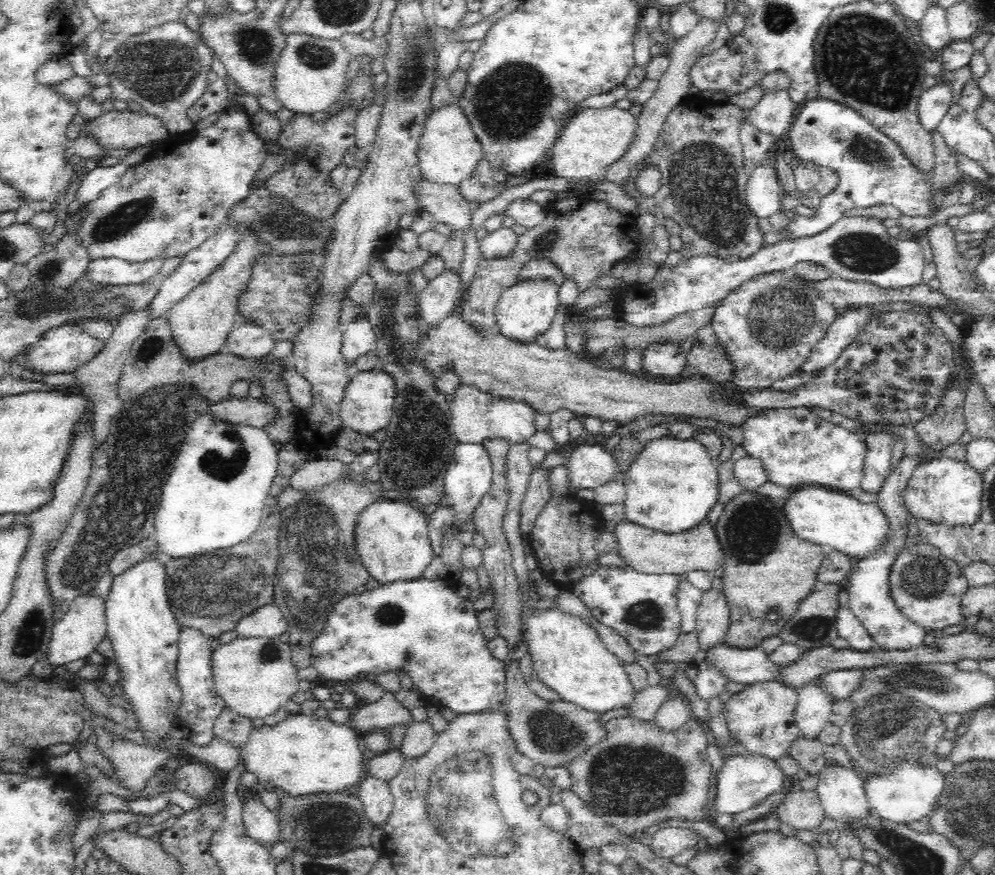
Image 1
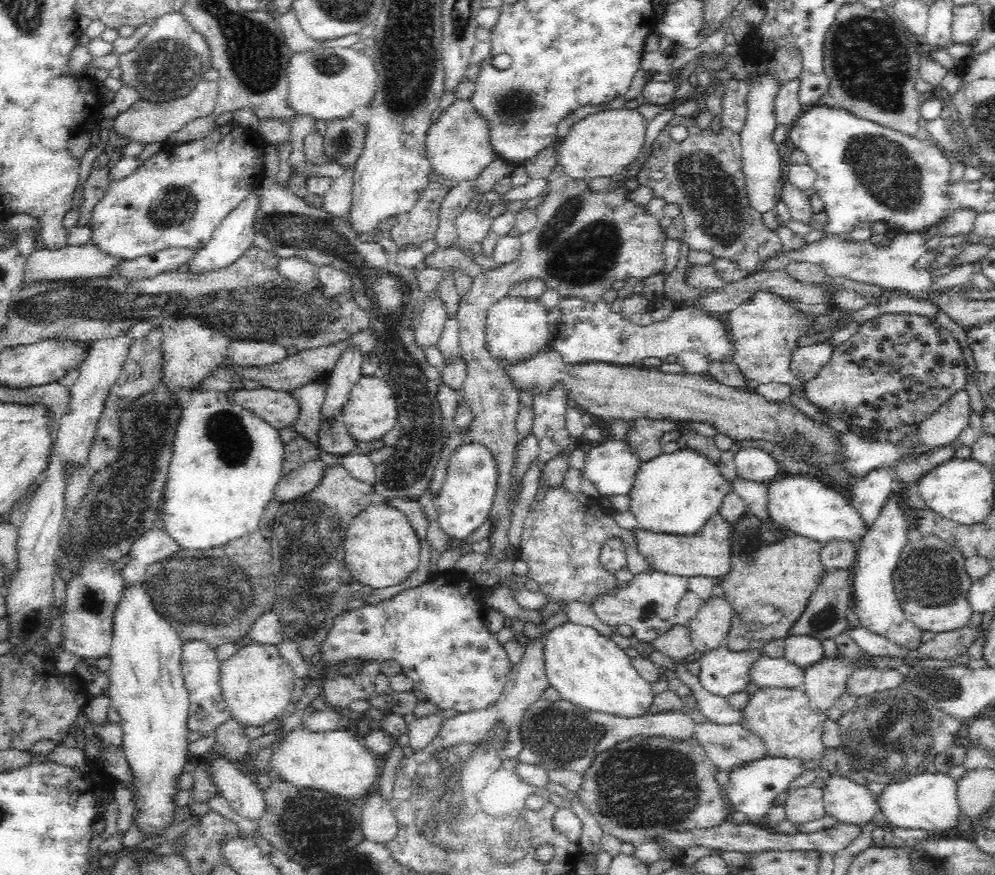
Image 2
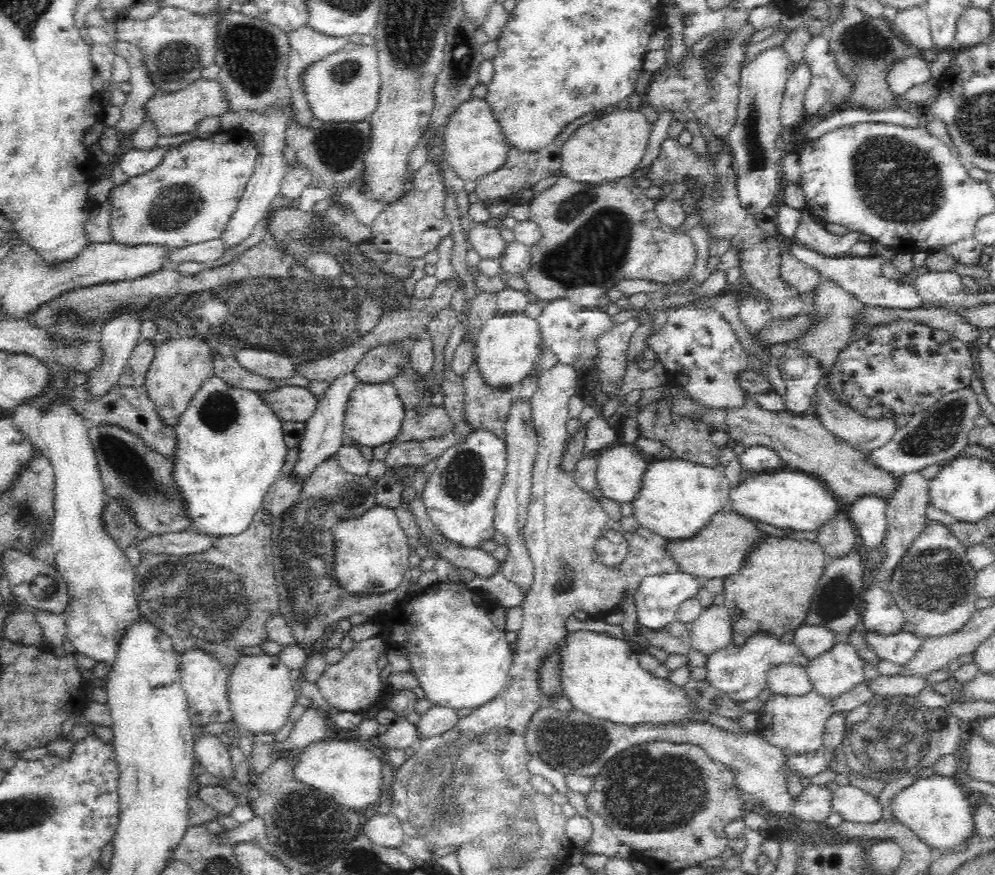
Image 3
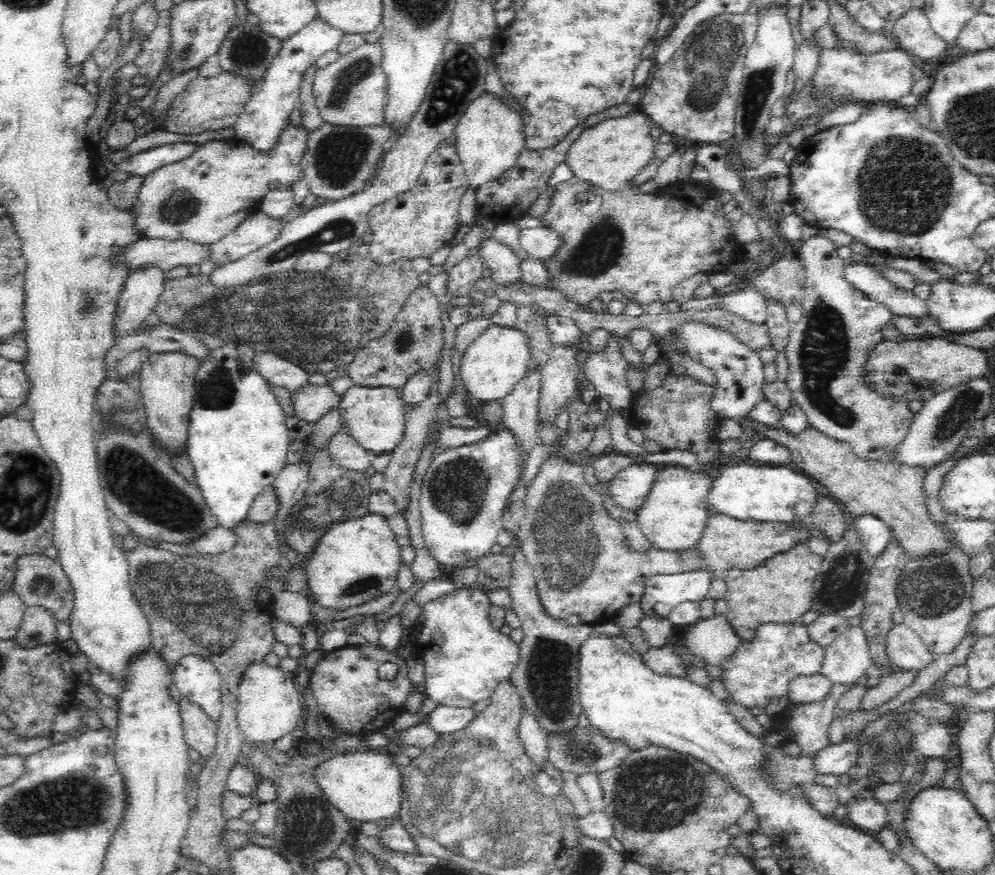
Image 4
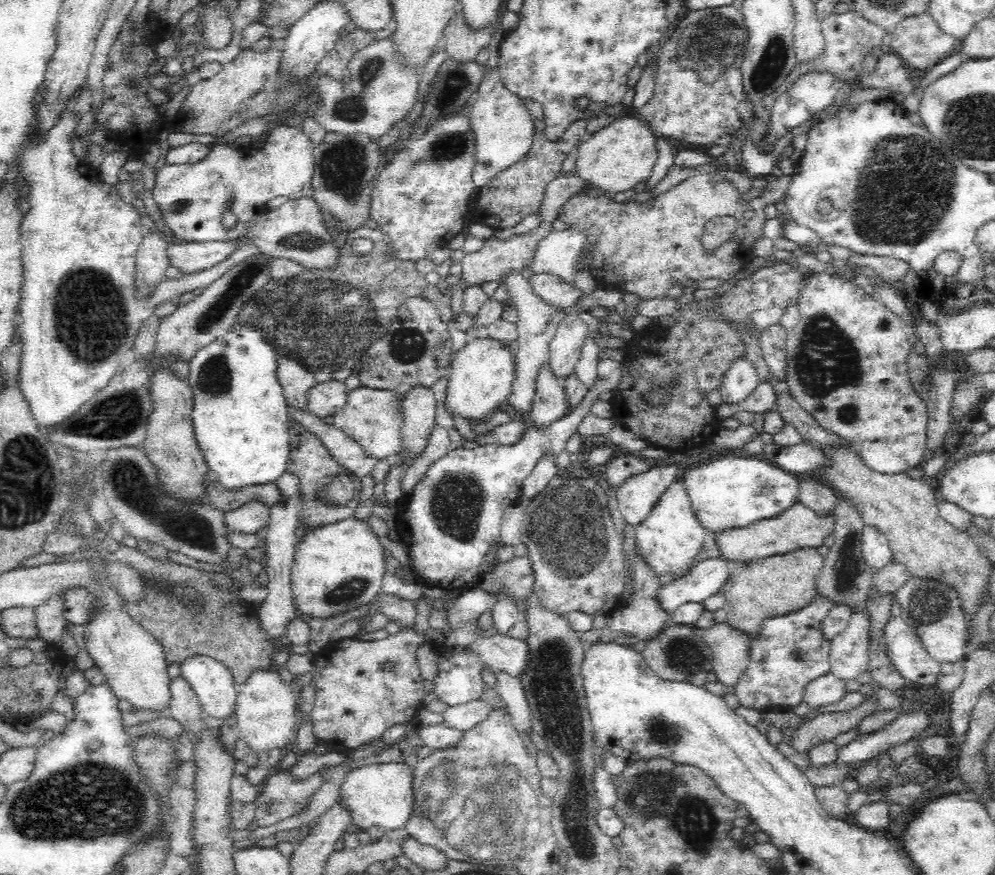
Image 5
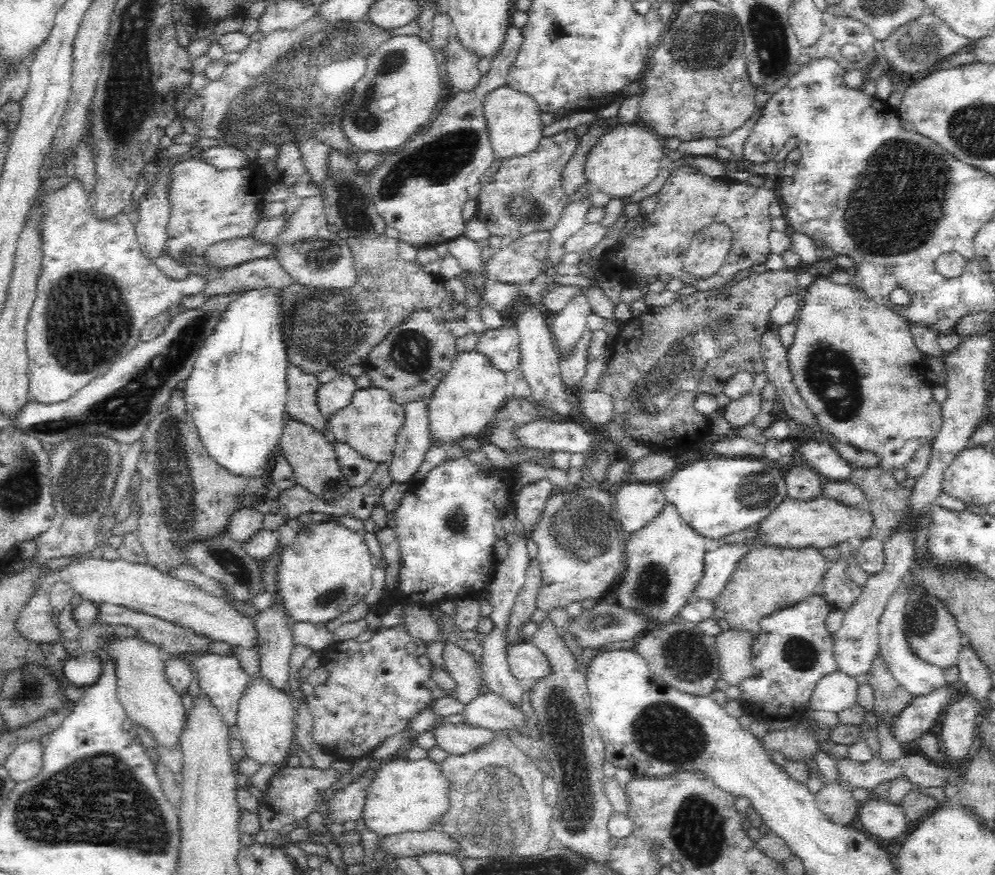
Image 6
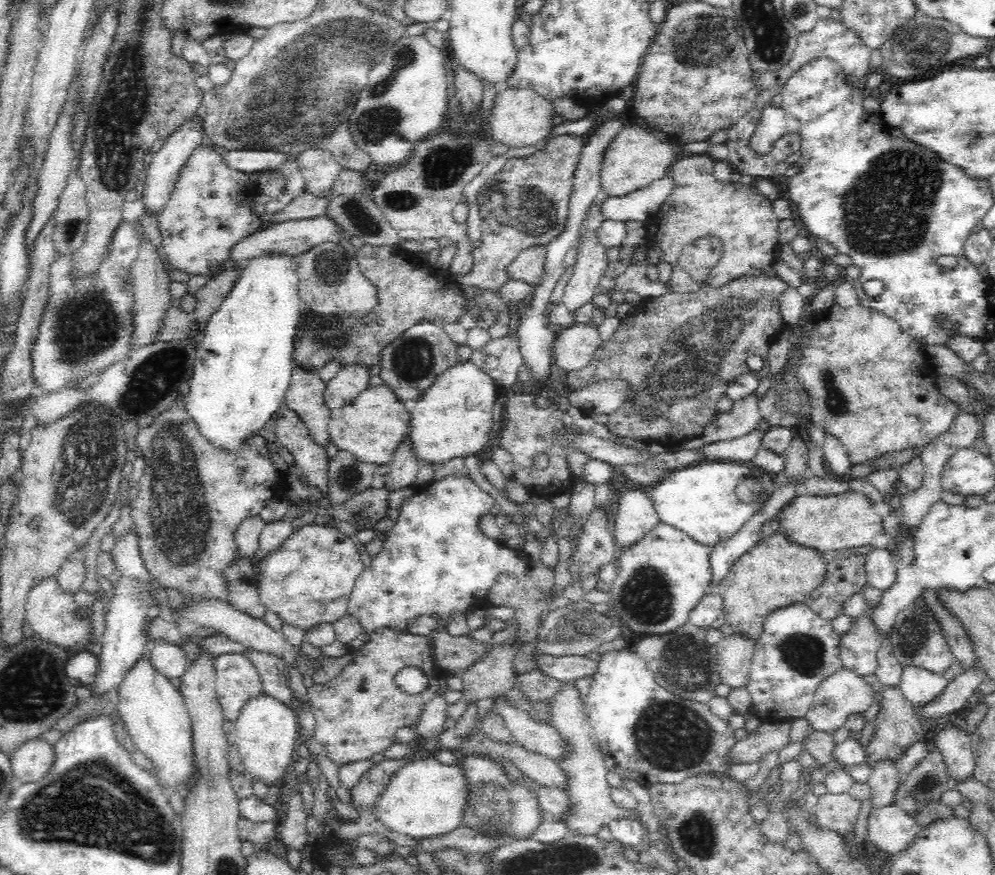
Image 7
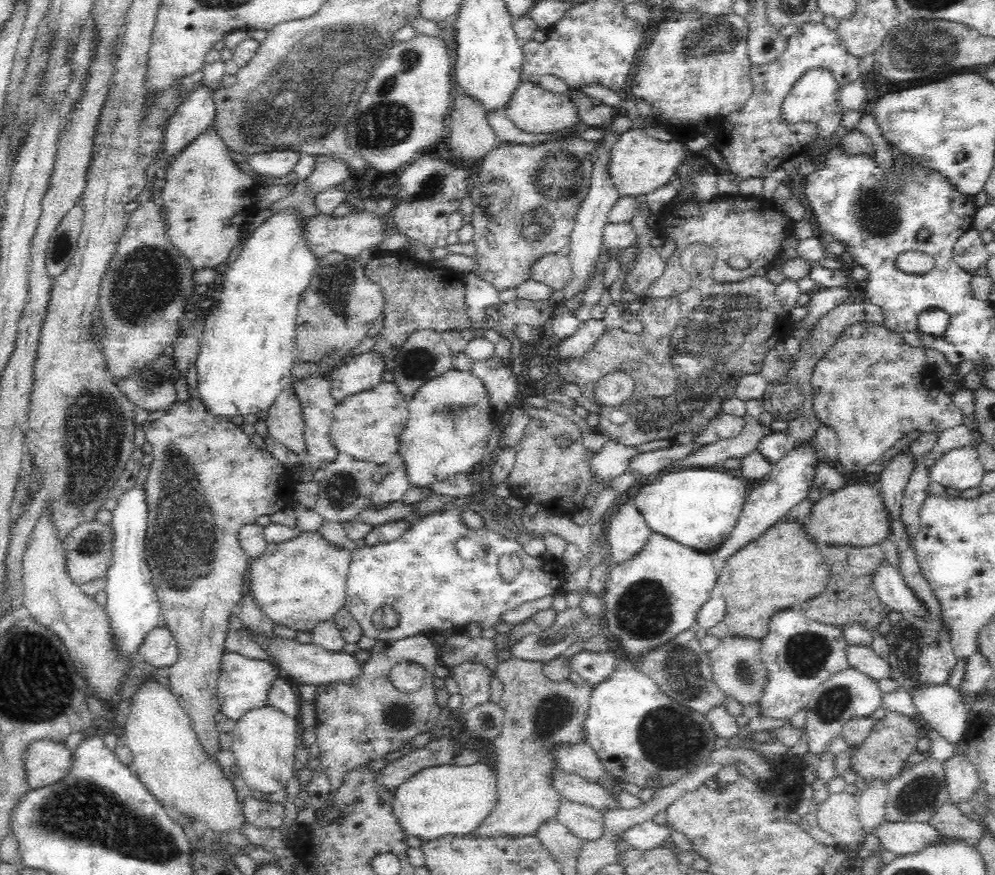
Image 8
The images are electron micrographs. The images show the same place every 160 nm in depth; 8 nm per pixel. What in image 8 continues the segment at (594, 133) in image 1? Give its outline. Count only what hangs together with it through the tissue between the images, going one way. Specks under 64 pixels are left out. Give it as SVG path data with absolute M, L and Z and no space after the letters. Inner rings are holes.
M628 129L611 151L610 173L614 187L620 196L640 196L664 187L674 180L676 168L682 164L683 144L671 140L664 143L647 136L644 131Z

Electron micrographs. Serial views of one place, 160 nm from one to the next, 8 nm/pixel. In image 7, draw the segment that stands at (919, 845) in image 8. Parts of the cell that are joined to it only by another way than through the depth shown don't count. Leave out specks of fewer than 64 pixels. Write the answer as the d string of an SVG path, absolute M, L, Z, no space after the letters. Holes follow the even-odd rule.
M893 804L878 808L878 810L871 810L867 818L867 837L866 841L872 842L876 848L888 852L888 854L898 854L903 852L914 843L914 840L920 836L923 826L916 821L915 817L908 816L900 808L896 808Z

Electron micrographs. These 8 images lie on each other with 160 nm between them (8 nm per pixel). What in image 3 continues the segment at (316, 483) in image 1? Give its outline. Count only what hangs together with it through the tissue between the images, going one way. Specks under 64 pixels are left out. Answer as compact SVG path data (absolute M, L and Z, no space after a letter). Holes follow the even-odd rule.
M281 475L264 495L261 508L270 516L278 517L297 501L301 488L302 484L293 478Z

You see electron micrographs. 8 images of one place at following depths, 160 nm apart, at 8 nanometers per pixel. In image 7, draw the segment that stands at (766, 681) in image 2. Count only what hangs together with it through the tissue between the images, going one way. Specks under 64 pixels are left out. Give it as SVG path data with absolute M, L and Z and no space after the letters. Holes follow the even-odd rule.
M843 667L820 682L806 720L816 732L832 734L843 726L850 714L862 714L878 700L878 694L858 673Z

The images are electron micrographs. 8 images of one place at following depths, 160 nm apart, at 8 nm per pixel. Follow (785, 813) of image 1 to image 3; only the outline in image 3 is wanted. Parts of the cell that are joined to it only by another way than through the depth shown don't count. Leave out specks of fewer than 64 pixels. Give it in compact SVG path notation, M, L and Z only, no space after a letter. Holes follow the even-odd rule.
M810 784L793 798L792 811L806 825L822 825L832 811L832 791L826 785Z

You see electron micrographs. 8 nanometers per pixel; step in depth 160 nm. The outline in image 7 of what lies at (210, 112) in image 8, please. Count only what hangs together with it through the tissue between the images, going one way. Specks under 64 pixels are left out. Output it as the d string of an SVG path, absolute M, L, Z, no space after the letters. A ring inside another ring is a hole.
M194 112L191 117L188 117L182 124L179 124L172 131L172 134L166 138L166 142L152 158L152 162L143 173L144 183L141 192L141 201L144 204L146 211L158 216L158 212L162 210L162 206L166 206L166 202L170 200L170 191L175 186L180 175L180 170L192 155L192 152L202 144L202 136L204 136L204 127L202 127L202 117Z

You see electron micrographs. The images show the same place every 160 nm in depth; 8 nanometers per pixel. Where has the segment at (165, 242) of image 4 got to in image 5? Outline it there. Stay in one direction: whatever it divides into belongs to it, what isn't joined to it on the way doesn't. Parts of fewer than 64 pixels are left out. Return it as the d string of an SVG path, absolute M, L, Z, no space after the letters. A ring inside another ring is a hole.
M210 241L184 244L170 244L167 248L169 264L180 269L183 274L193 274L207 270L230 258L237 250L237 241Z

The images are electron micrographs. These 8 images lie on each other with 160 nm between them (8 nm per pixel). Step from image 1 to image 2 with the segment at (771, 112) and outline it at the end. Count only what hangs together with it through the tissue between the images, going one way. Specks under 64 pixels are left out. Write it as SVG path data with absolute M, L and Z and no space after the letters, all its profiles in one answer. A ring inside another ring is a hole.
M800 77L787 80L778 90L774 111L776 111L776 124L791 126L805 111L803 104L799 101Z

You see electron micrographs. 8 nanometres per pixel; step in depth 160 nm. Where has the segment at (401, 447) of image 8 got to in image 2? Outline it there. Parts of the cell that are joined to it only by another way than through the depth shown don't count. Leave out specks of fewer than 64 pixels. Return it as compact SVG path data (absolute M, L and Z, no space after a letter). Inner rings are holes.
M507 296L495 302L488 309L485 324L485 349L499 366L516 366L526 362L536 353L549 346L549 330L547 309L537 300L525 298L508 298Z

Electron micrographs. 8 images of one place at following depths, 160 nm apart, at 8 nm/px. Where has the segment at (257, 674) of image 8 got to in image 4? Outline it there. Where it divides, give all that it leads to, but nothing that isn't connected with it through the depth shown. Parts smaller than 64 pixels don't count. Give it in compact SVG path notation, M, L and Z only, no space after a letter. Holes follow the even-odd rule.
M187 655L174 670L174 684L216 722L222 712L222 676L206 658Z

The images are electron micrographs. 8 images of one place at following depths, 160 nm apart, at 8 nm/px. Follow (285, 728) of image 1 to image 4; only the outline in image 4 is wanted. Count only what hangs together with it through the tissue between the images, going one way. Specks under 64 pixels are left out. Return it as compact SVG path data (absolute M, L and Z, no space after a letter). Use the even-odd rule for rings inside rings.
M362 749L354 750L347 756L340 759L326 760L316 770L316 781L320 789L326 793L327 799L338 809L348 820L356 820L360 824L370 824L370 822L391 822L399 818L402 800L402 775L398 765L390 756L382 755L375 751L364 752Z

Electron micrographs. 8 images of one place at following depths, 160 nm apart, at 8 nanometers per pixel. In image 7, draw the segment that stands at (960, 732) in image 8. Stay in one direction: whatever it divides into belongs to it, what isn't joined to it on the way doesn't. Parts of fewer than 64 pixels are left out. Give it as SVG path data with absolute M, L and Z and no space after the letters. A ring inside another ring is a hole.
M922 668L904 669L900 681L897 688L916 709L933 701L936 703L950 682L944 675L932 674Z

